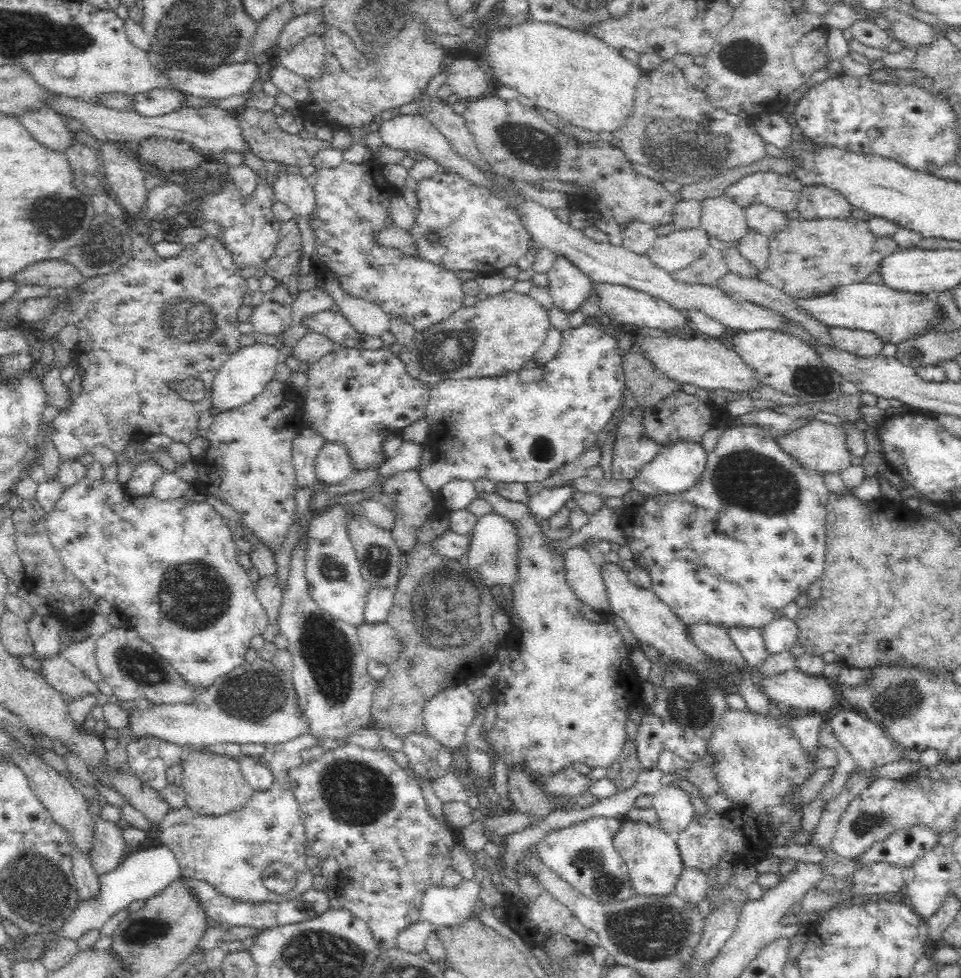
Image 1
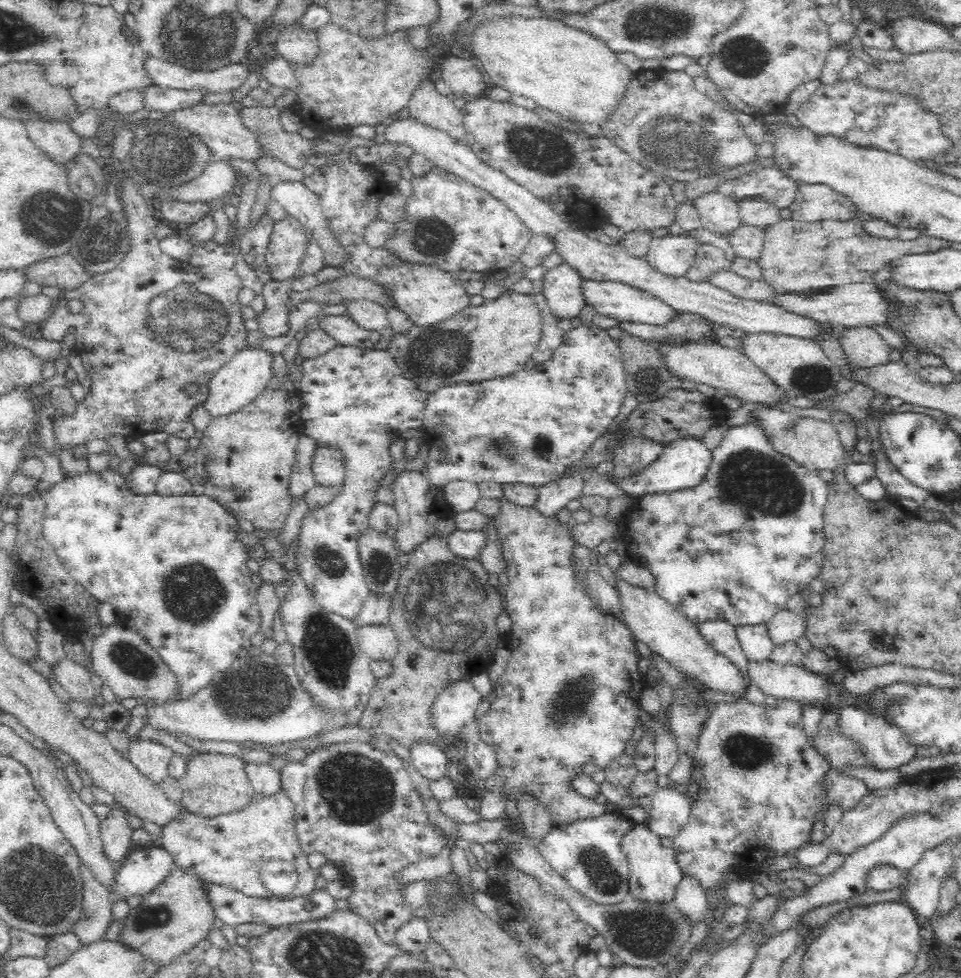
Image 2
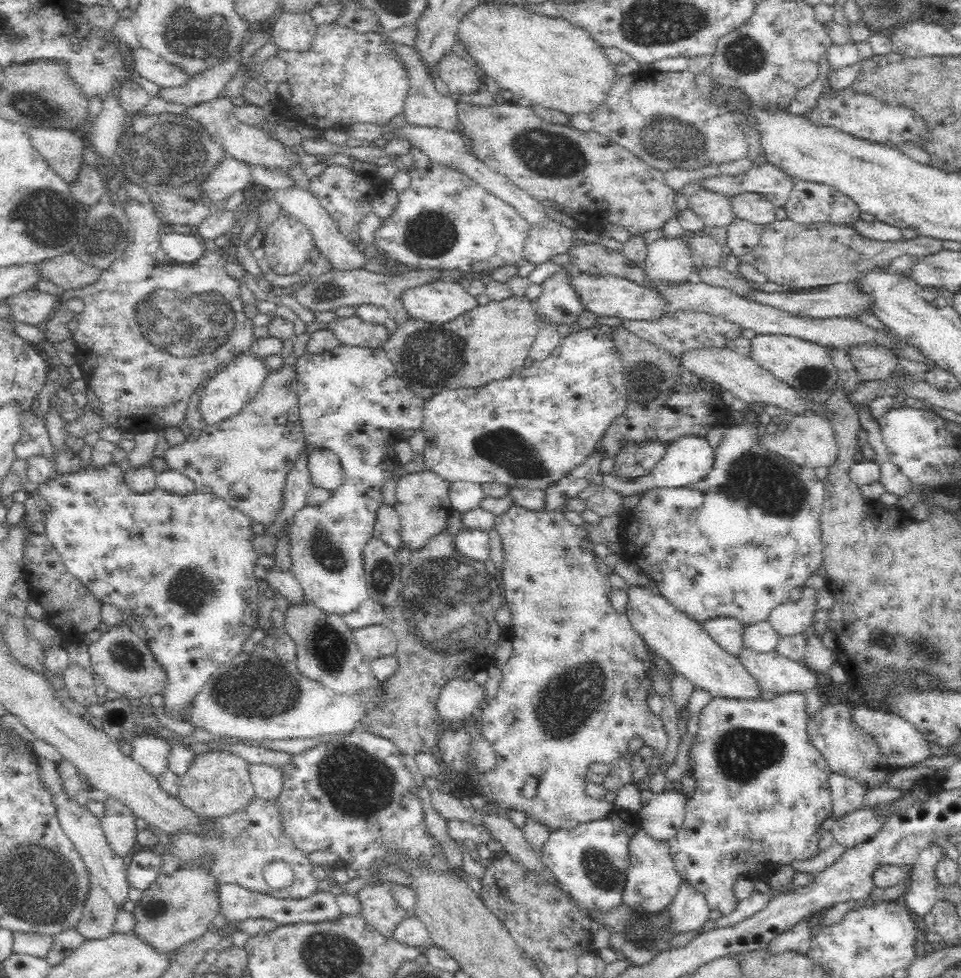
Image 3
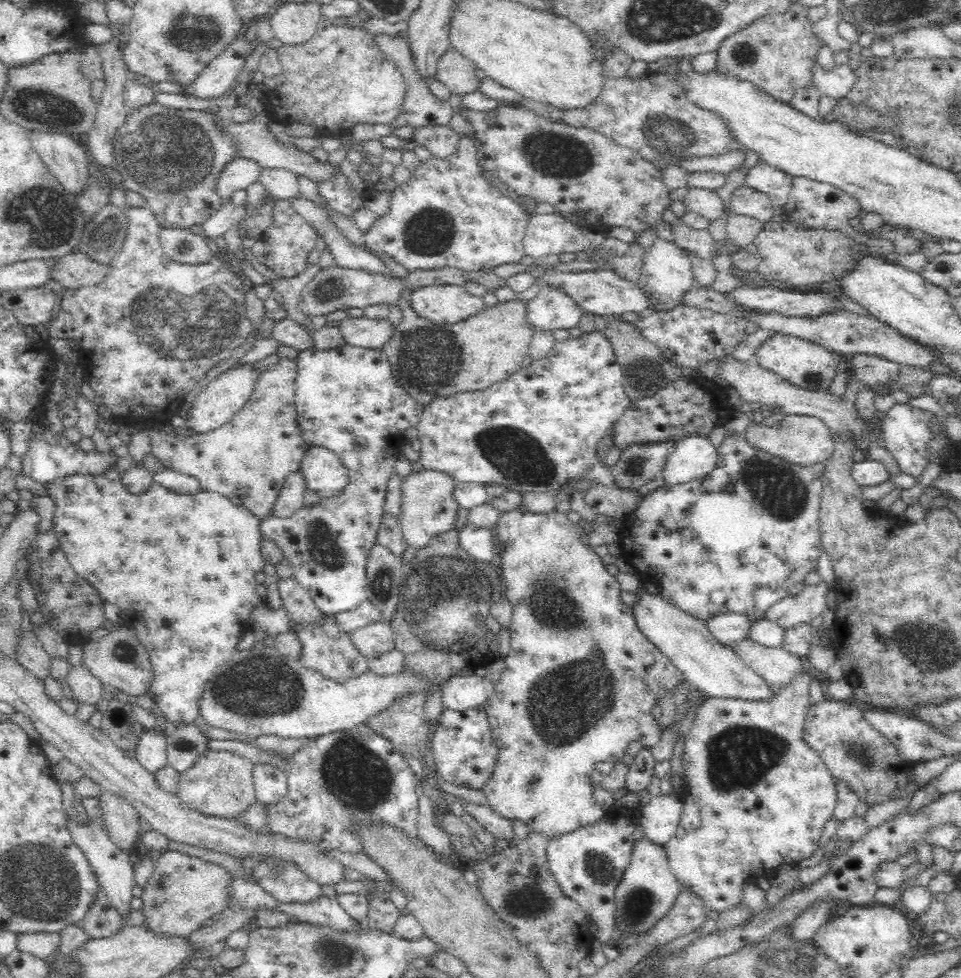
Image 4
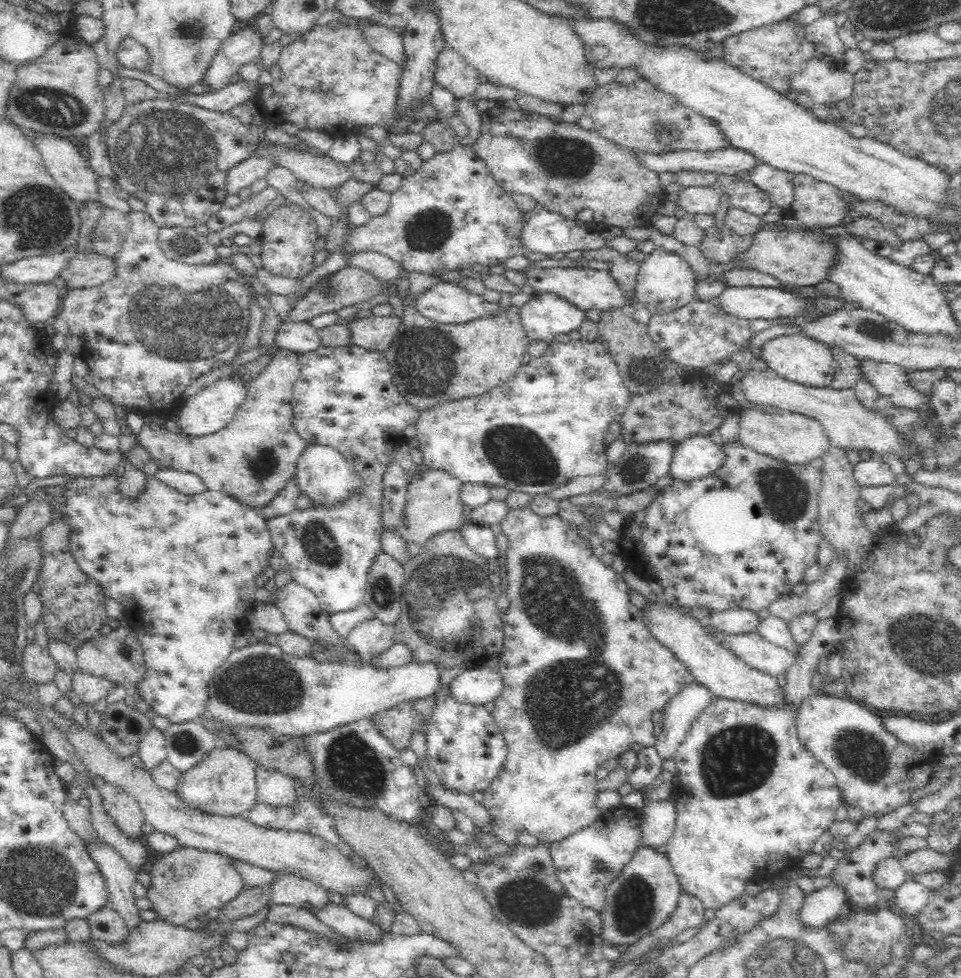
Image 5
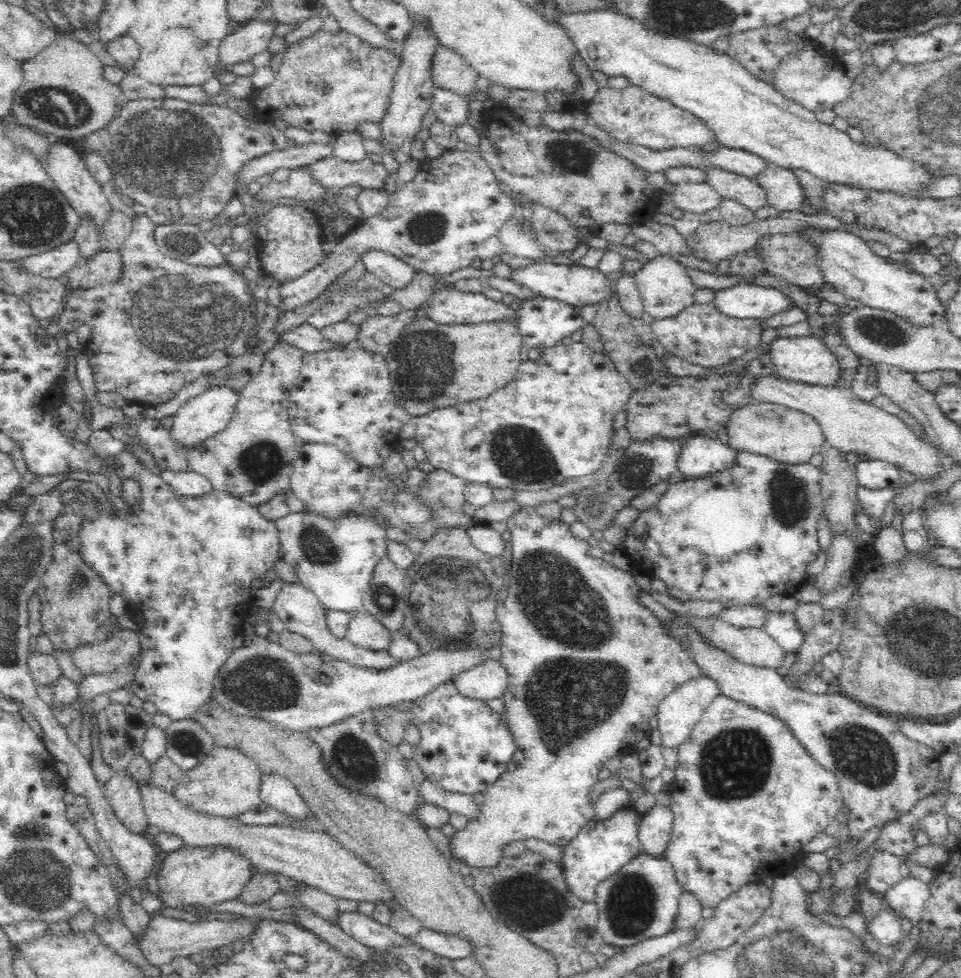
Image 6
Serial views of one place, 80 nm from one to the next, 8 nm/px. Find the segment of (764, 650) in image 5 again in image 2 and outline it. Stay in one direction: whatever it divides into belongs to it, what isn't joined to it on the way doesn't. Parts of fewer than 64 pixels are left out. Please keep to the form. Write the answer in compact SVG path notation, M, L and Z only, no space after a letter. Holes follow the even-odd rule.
M748 659L747 676L754 687L758 687L764 695L770 695L776 699L792 697L802 699L806 704L810 701L826 703L828 696L828 684L823 674L812 672L799 663L780 663L772 659Z

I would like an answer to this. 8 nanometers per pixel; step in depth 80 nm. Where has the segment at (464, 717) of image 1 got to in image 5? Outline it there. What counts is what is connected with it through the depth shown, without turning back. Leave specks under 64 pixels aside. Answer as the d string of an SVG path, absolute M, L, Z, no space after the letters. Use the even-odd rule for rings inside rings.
M478 664L451 680L450 689L454 697L462 702L485 705L502 694L504 677L496 668Z

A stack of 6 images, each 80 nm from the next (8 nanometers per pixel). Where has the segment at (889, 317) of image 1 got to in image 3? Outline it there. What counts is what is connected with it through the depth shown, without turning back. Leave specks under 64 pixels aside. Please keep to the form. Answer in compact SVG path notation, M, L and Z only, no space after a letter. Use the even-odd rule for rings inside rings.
M836 283L828 286L821 286L810 290L792 292L783 290L780 292L766 292L759 289L750 289L742 295L750 302L757 302L762 306L783 310L791 315L806 316L810 318L830 317L859 317L861 312L869 312L869 303L866 296L857 293L855 286L850 283Z

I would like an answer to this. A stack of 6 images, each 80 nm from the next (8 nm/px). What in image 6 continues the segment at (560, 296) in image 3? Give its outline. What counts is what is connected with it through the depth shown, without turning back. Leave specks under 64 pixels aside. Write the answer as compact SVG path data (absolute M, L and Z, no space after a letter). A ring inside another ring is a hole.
M541 295L534 299L523 301L520 307L516 307L516 313L520 315L517 327L523 344L528 349L536 348L540 349L541 352L556 346L562 338L568 338L576 330L580 330L584 326L584 318L578 307L572 307L564 301L558 302L553 298L546 298Z

